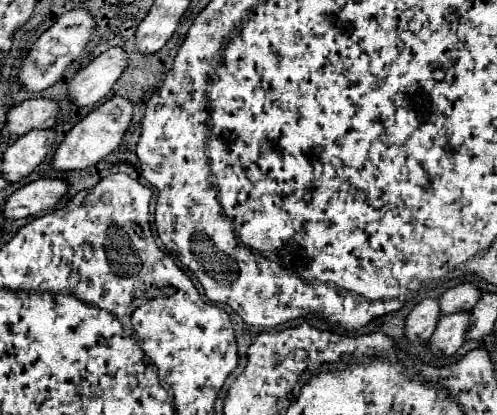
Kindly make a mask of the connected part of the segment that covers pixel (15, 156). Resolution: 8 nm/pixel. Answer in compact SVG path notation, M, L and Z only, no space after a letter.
M52 129L30 131L16 139L2 155L2 177L8 183L16 183L32 173L48 155L50 147L56 141L56 133Z

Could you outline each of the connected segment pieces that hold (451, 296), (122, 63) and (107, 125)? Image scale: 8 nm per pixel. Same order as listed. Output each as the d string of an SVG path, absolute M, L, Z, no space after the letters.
M462 283L448 289L438 299L438 303L440 303L442 315L450 315L450 313L460 313L460 311L470 311L478 299L480 299L480 291L472 283Z
M110 47L106 53L98 55L90 65L80 69L68 83L68 97L76 107L90 107L98 103L106 93L110 93L116 79L126 69L128 55Z
M112 97L106 103L98 105L66 133L64 141L58 145L54 153L50 167L54 171L74 171L74 169L86 169L90 165L96 165L120 145L126 129L130 127L130 119L132 119L132 103L124 97Z

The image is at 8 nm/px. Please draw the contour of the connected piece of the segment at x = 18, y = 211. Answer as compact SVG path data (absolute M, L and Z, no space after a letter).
M36 179L18 191L14 191L2 213L6 219L24 219L30 215L40 215L56 207L62 195L66 195L68 185L62 179Z

